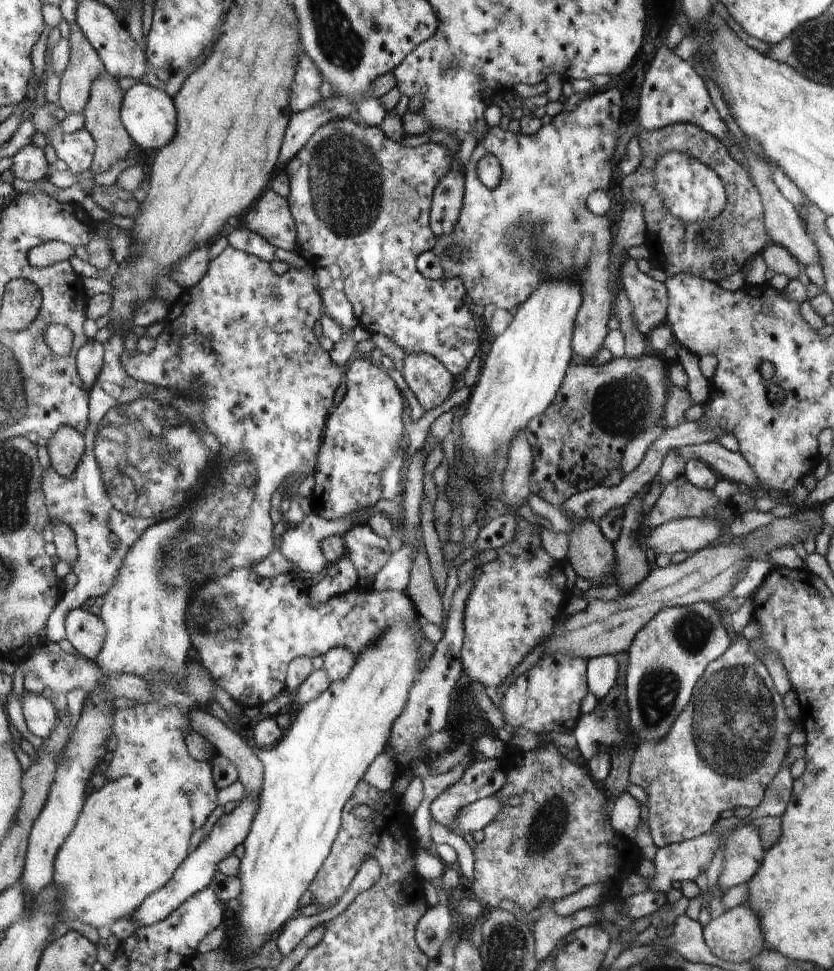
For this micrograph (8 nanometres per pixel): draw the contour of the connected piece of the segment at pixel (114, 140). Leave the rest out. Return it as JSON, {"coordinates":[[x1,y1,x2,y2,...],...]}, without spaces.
{"coordinates":[[104,71,91,87,88,103,84,108,84,124,88,132,92,132,92,137,95,140,95,160,91,166,91,171,95,174,101,174,109,170,113,164,119,160,125,160,128,150,132,148,132,138,127,130,120,122,120,104,122,103,122,90,116,82,116,78,110,76]]}

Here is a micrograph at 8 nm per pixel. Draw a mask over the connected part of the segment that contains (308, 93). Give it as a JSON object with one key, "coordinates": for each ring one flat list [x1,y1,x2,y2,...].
{"coordinates":[[303,49,300,50,296,68,298,68,298,72,295,74,296,82,292,82,292,84,296,84,296,90,291,88,291,106,292,110,298,113,309,110,321,102,323,97,320,95,319,89,323,83,323,76,320,76,315,62]]}

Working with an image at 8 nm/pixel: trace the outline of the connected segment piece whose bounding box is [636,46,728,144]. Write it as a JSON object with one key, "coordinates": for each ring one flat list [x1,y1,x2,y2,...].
{"coordinates":[[662,46,658,50,650,70,646,72,636,117,638,118,638,131,660,130,664,126,675,123,694,124,702,128,704,132,718,138,720,142,727,144,728,127,712,103,702,78,690,66,690,61,682,60,667,46]]}

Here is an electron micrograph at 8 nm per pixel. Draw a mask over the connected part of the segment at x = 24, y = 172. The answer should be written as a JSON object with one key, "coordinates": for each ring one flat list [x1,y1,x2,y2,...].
{"coordinates":[[32,143,26,144,12,156,12,174,26,182,47,178,48,166,44,148,38,148]]}

